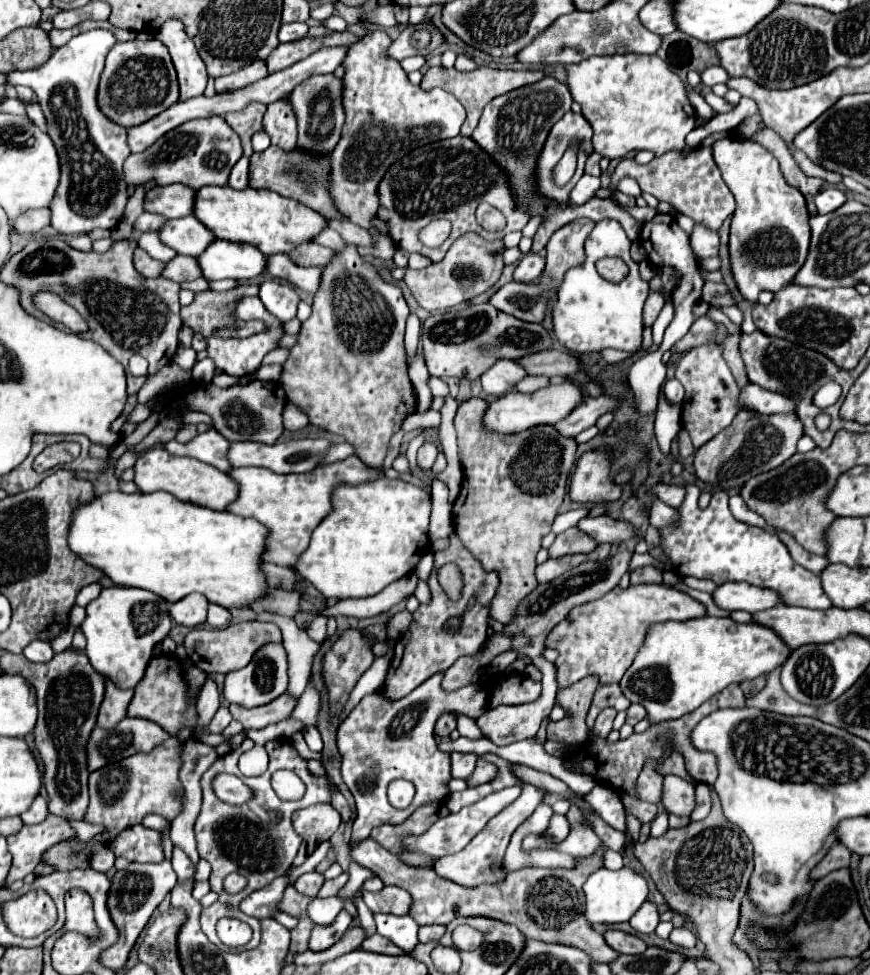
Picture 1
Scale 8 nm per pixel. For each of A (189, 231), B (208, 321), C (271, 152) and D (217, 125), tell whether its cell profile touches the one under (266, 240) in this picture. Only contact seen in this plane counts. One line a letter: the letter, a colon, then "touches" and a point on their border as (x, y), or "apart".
A: touches (205, 225)
B: apart
C: touches (291, 198)
D: touches (212, 185)

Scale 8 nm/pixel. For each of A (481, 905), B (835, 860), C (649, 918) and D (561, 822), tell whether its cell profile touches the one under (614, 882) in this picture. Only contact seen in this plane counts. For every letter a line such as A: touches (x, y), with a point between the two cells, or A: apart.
A: touches (585, 895)
B: apart
C: touches (637, 911)
D: apart

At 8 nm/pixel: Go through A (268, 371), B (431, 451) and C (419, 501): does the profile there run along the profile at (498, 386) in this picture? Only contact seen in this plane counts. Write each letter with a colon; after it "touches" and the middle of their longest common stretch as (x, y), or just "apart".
A: apart
B: apart
C: apart

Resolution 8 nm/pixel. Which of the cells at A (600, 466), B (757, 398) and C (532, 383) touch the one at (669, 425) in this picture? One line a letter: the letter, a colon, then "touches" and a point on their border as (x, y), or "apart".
A: apart
B: apart
C: apart

